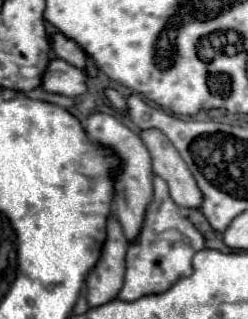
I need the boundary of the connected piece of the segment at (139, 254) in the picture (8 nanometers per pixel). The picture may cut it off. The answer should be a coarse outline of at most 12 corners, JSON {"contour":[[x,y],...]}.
{"contour":[[153,179],[117,297],[135,301],[191,275],[203,235]]}

